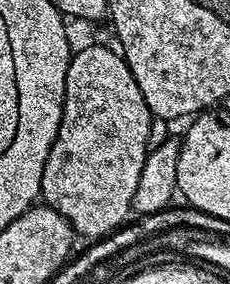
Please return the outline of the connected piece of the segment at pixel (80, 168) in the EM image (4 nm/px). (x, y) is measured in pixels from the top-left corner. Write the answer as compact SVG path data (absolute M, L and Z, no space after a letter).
M82 47L79 51L77 48L77 50L71 54L70 64L68 65L66 100L64 101L64 109L62 110L60 129L58 130L56 141L48 153L48 161L44 165L42 193L40 196L41 202L45 204L45 206L56 209L58 213L63 215L79 236L91 235L93 238L92 240L98 241L103 237L109 236L111 233L118 231L119 228L130 219L128 218L129 215L132 215L136 185L140 181L140 173L144 169L144 161L148 154L148 148L152 143L152 140L150 140L150 123L152 124L152 116L148 109L148 105L144 101L144 93L140 93L140 85L136 85L132 73L128 69L126 60L122 58L121 54L119 54L115 48L113 51L110 47Z

